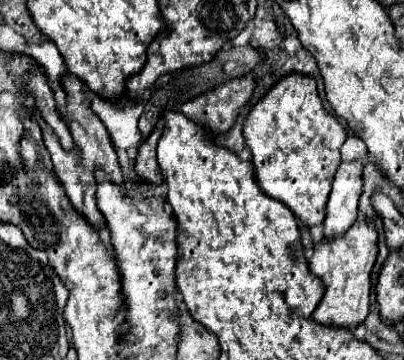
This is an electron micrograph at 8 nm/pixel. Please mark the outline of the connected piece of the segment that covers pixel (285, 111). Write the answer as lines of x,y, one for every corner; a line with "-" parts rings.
289,73
283,79
279,79
249,111
243,125
243,137
253,153
255,179
263,193
289,207
295,213
295,217
299,217
301,223
305,223
307,227
323,223
325,203
331,191
333,175
341,163
339,149
347,137
347,131
333,115
325,111
317,93
315,79
303,73

